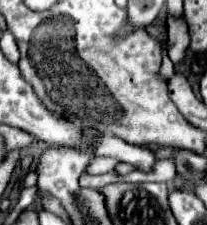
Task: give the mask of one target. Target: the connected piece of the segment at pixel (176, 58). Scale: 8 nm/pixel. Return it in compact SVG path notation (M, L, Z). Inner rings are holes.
M169 17L169 39L167 39L167 53L169 53L169 59L175 63L175 65L181 65L185 55L187 55L187 49L189 49L189 31L187 31L187 23L183 19L171 19Z

